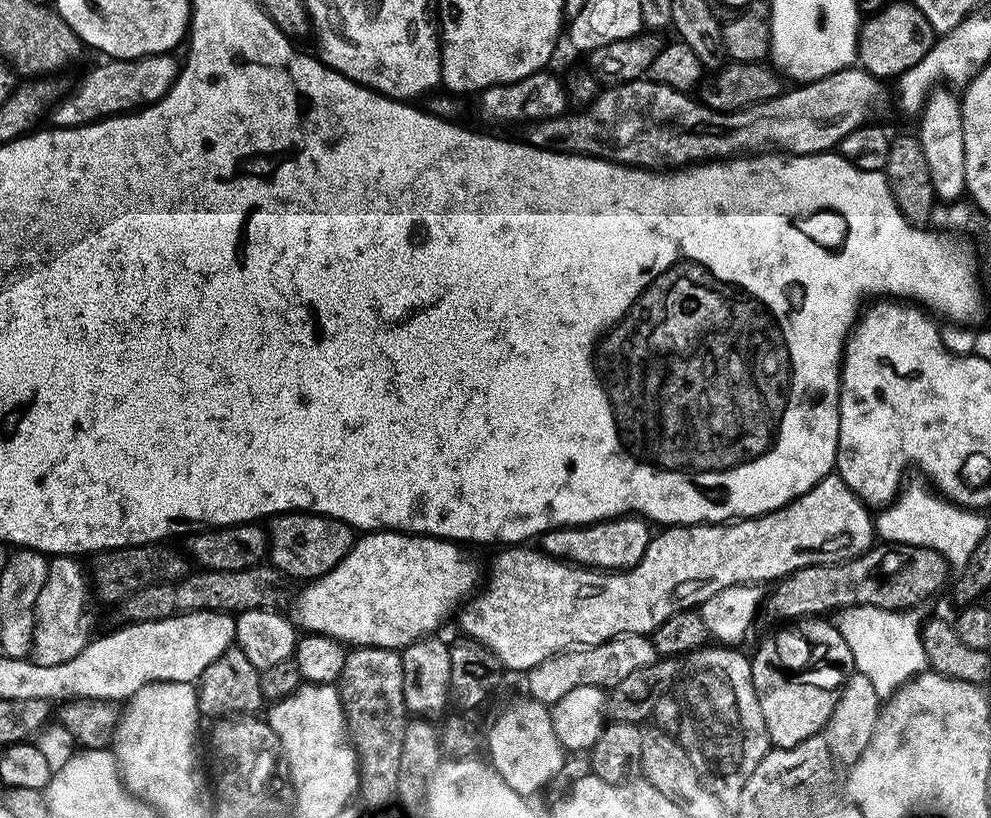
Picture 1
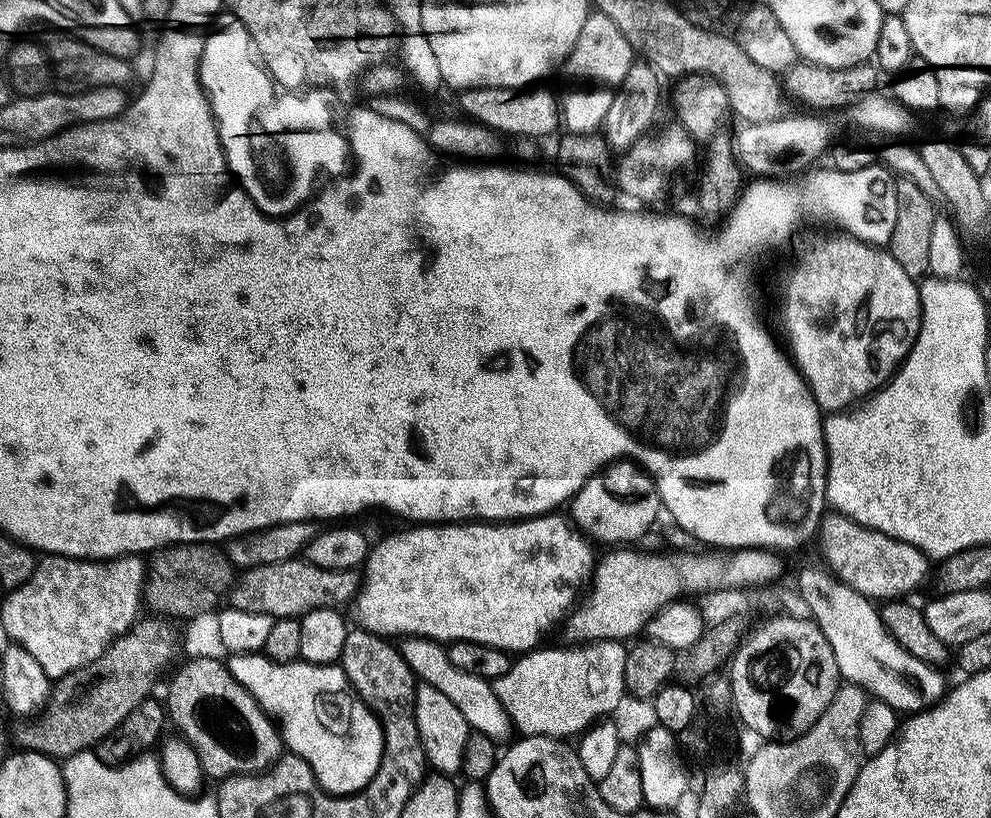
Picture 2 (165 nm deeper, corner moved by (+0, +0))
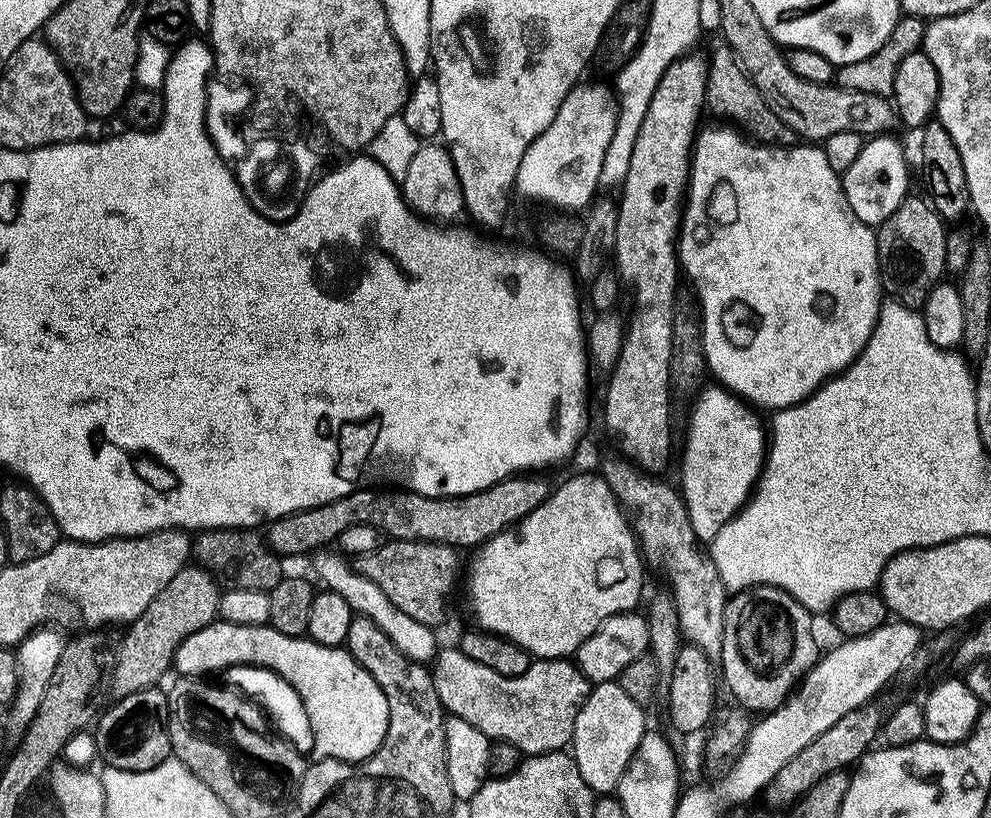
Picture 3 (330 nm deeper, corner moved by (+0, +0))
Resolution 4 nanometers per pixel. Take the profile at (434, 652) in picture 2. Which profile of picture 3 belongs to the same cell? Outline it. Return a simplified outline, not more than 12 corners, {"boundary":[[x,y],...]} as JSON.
{"boundary":[[339,551],[310,563],[406,658],[425,666],[441,651],[434,629],[402,614]]}

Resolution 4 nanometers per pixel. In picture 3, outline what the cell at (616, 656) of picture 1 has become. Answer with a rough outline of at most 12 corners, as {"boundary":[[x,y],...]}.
{"boundary":[[437,655],[448,716],[525,757],[562,752],[590,681],[571,659],[506,678]]}

